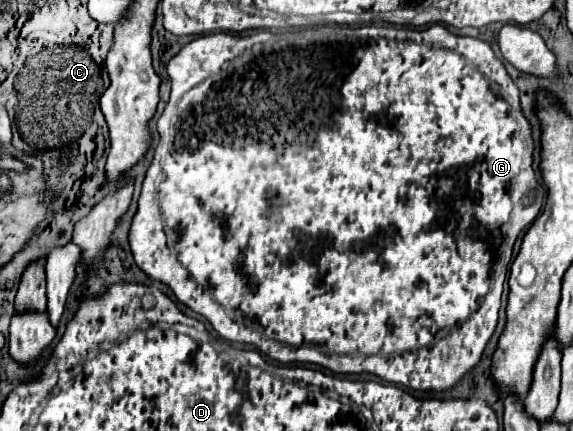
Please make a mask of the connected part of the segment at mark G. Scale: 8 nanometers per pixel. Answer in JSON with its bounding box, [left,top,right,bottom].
[129,25,545,391]

